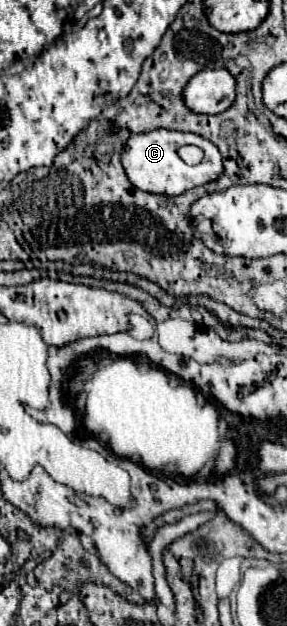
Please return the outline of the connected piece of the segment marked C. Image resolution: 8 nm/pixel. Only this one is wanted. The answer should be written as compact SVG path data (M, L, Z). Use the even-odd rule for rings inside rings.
M155 129L151 133L141 133L141 135L131 135L127 145L123 147L121 153L121 163L125 167L125 173L129 181L147 193L157 193L157 195L181 195L189 189L201 187L205 183L217 181L221 177L223 169L223 157L219 149L205 137L195 135L195 133L183 133L183 131L167 131L167 129ZM183 145L199 145L205 151L205 157L199 165L187 165L177 149Z

